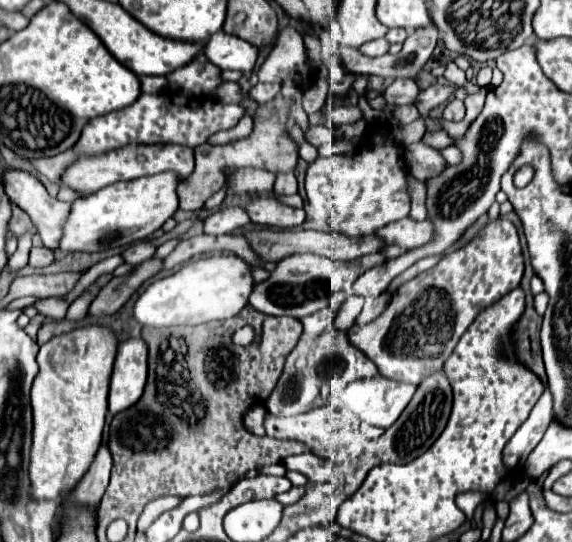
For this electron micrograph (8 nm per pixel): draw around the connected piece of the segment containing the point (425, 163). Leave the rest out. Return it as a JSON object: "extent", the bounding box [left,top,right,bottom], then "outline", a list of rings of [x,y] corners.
{"extent":[407,142,447,184],"outline":[[[415,142],[407,146],[407,162],[409,162],[411,174],[423,184],[427,184],[429,178],[435,178],[447,168],[447,162],[443,160],[441,152],[423,142]]]}

